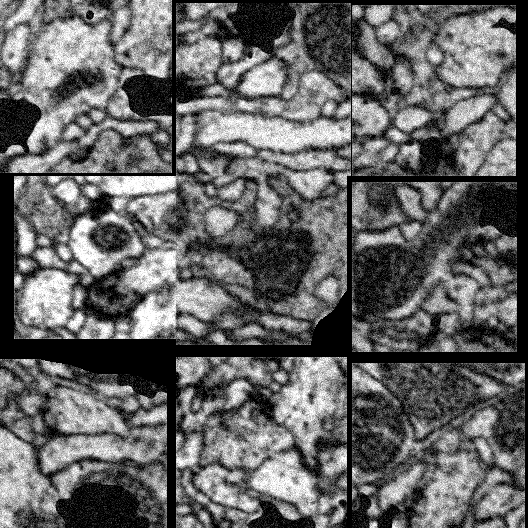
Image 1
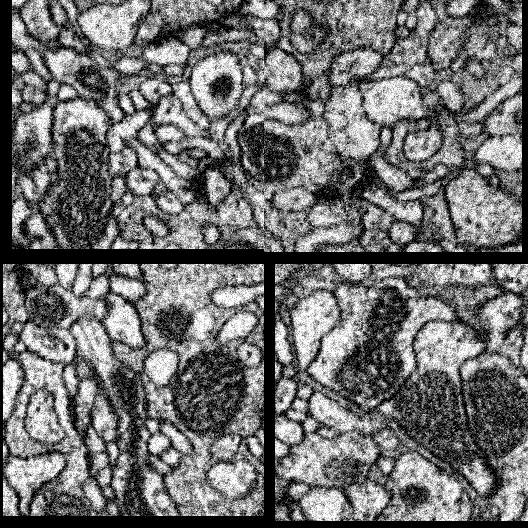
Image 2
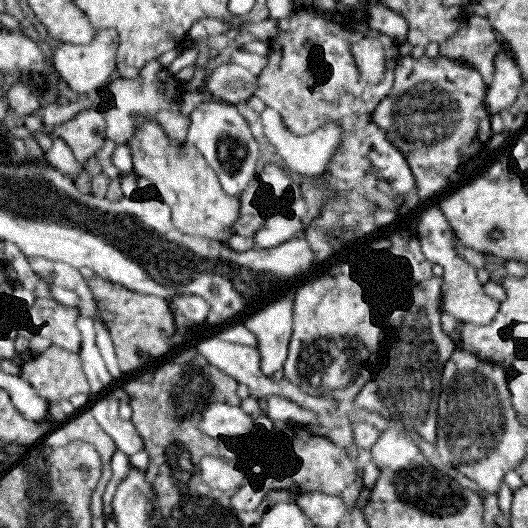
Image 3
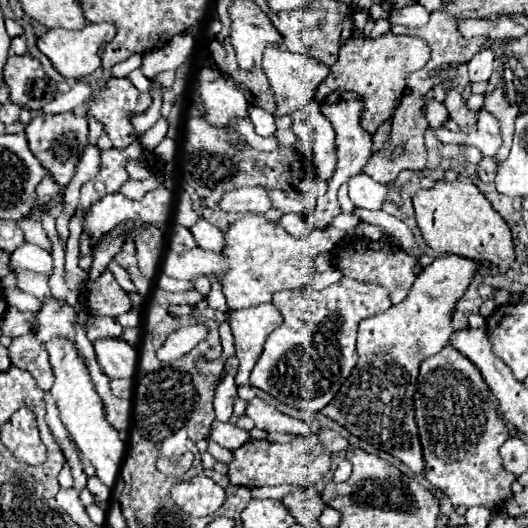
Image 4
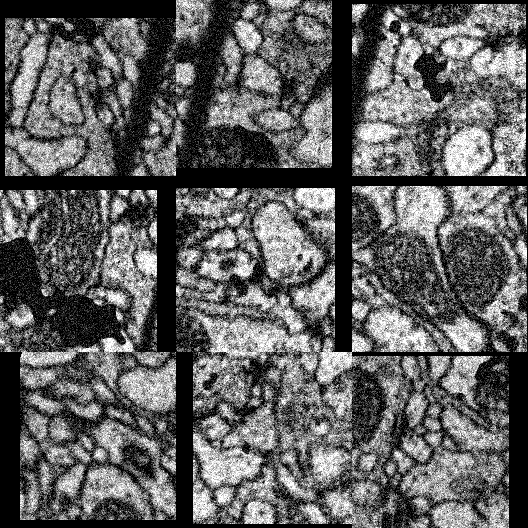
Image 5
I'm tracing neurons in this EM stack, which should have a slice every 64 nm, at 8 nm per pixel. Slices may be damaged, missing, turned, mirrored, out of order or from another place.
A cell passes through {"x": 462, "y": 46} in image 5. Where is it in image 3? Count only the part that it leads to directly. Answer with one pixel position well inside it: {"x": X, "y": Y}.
{"x": 275, "y": 231}

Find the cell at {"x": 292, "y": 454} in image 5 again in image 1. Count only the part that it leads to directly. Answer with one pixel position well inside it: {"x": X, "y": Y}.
{"x": 377, "y": 13}

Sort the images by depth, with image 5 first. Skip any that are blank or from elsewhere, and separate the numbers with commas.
5, 2, 4, 1, 3

